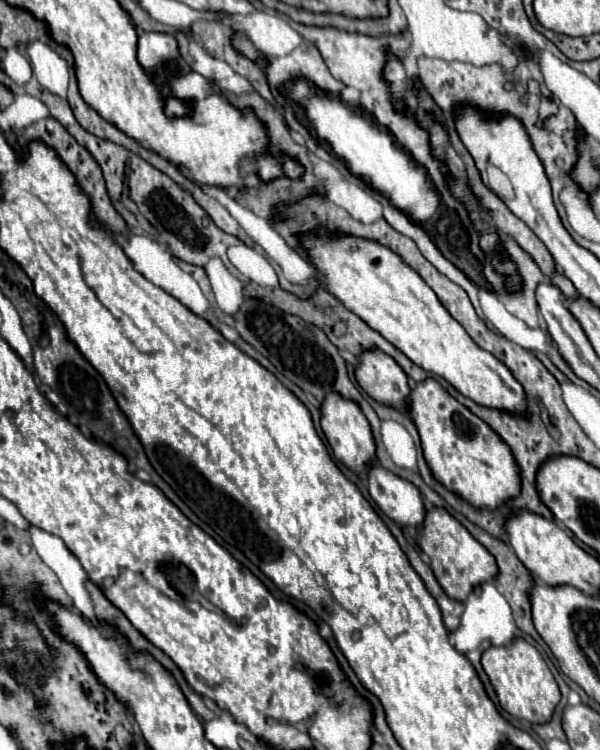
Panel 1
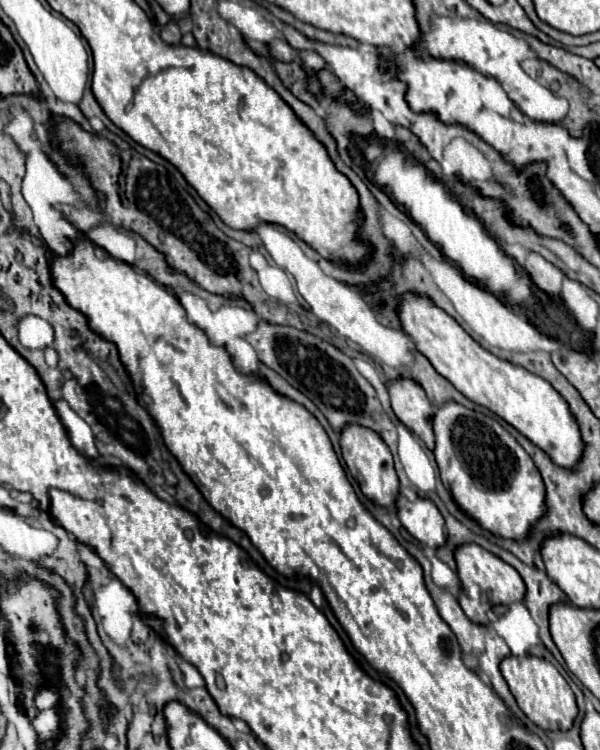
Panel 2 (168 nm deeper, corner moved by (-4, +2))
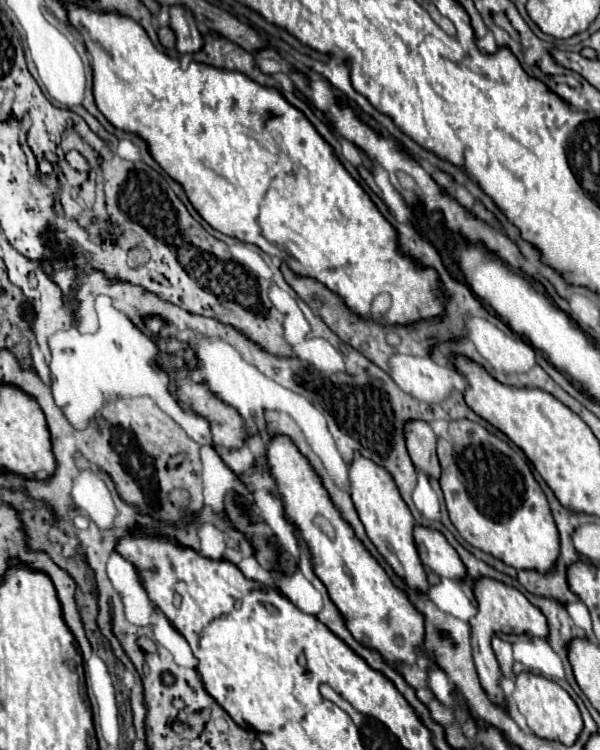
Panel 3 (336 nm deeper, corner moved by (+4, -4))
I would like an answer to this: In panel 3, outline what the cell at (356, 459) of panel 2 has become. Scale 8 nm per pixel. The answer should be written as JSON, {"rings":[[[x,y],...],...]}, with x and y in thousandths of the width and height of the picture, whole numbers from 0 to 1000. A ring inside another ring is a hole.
{"rings":[[[590,611],[583,621],[583,640],[587,640],[587,667],[600,685],[600,693],[610,704],[613,717],[627,728],[627,733],[637,739],[637,744],[650,752],[657,765],[670,771],[670,776],[700,792],[713,789],[713,765],[710,757],[697,741],[693,725],[690,725],[690,688],[683,685],[677,669],[670,667],[653,635],[630,619],[623,619],[613,611]]]}

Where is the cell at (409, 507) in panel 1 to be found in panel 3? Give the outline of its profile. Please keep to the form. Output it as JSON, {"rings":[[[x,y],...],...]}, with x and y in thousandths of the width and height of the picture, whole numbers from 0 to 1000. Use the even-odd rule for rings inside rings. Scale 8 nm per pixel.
{"rings":[[[693,701],[690,720],[693,720],[697,739],[713,760],[730,765],[733,771],[750,771],[760,776],[777,771],[777,760],[773,752],[767,749],[767,741],[733,709]]]}

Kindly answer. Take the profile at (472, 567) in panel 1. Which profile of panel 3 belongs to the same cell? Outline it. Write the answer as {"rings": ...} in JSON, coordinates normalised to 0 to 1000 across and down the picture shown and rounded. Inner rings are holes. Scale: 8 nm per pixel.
{"rings":[[[817,771],[797,773],[793,784],[790,784],[790,792],[793,792],[793,800],[797,800],[797,819],[783,829],[783,835],[787,835],[790,885],[793,885],[793,896],[797,896],[797,904],[800,904],[800,915],[807,917],[807,923],[813,925],[820,939],[847,947],[847,936],[840,931],[840,920],[837,920],[837,912],[833,912],[837,909],[833,907],[833,893],[830,893],[830,885],[823,880],[817,851],[827,843],[843,843],[843,845],[880,845],[880,848],[910,853],[913,851],[913,829],[910,829],[907,819],[890,805],[883,805],[880,797],[870,789],[863,789],[860,784],[843,781],[837,776],[827,776],[827,773],[817,773]]]}

